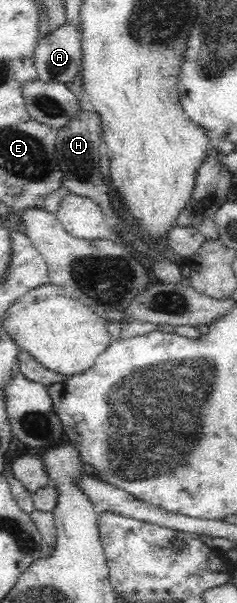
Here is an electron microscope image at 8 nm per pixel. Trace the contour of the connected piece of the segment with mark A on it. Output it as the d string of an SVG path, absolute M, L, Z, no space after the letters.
M81 20L65 22L47 33L40 32L32 57L38 79L66 83L81 73Z

